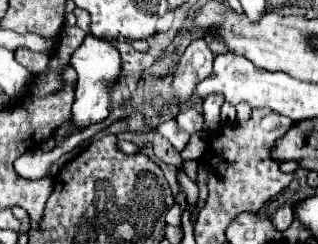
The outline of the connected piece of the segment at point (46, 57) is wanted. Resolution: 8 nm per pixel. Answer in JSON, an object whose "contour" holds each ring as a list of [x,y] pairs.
{"contour":[[[26,48],[16,50],[16,60],[18,60],[24,68],[28,68],[34,76],[46,72],[48,62],[50,62],[50,56],[52,56],[52,54],[36,54],[36,52],[30,52],[30,50],[26,50]]]}

